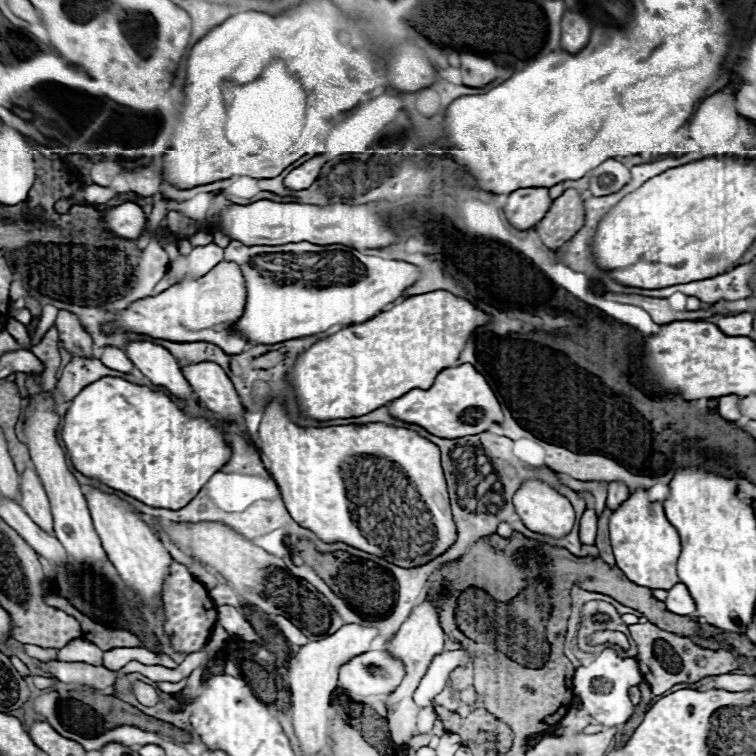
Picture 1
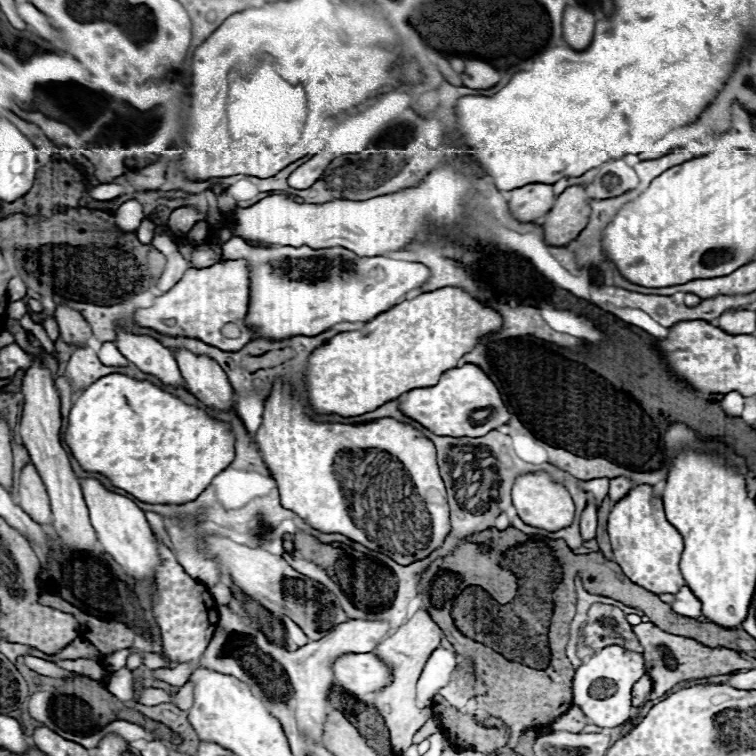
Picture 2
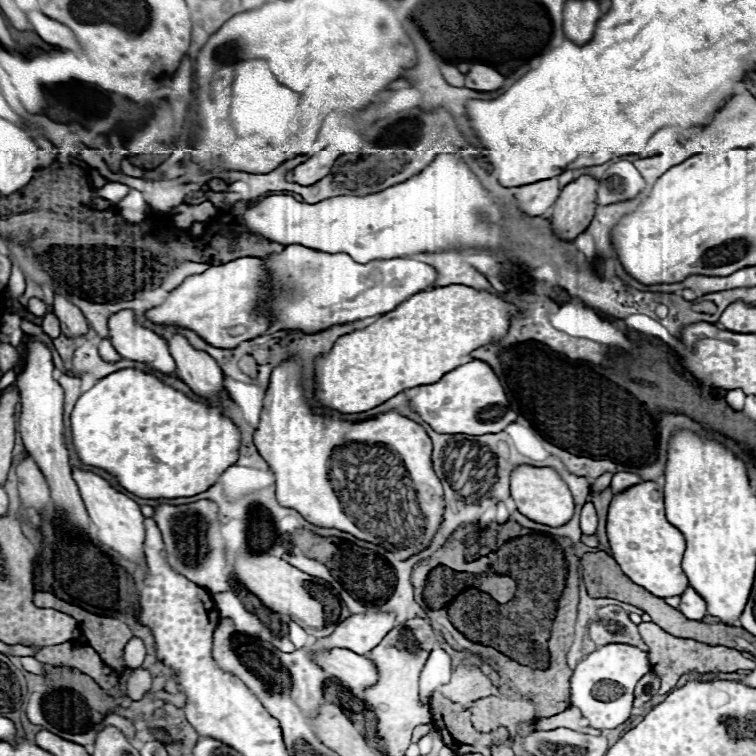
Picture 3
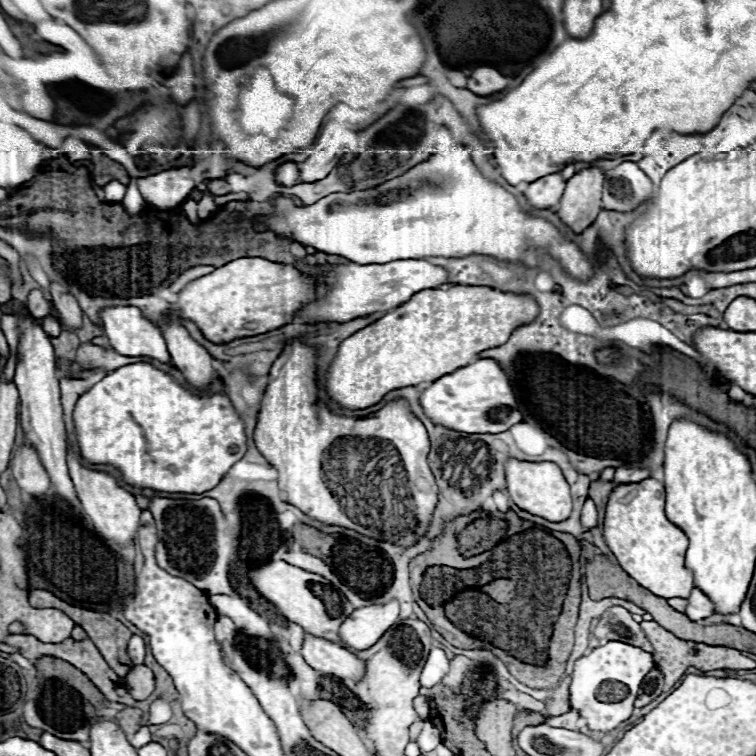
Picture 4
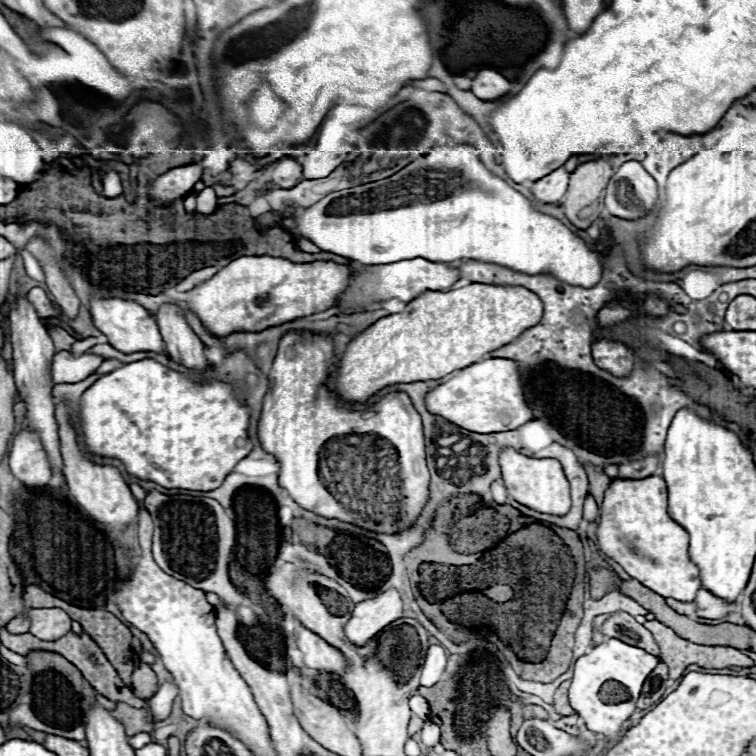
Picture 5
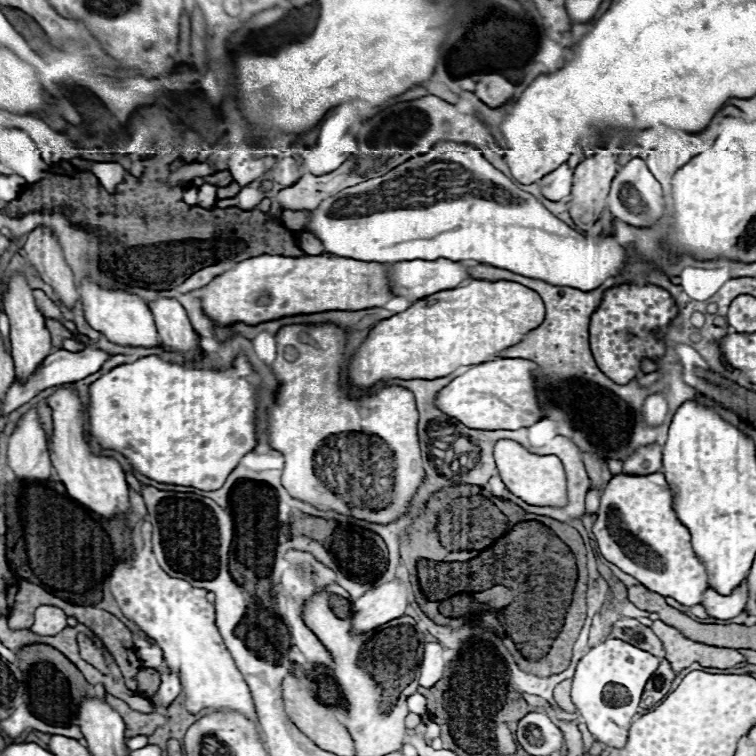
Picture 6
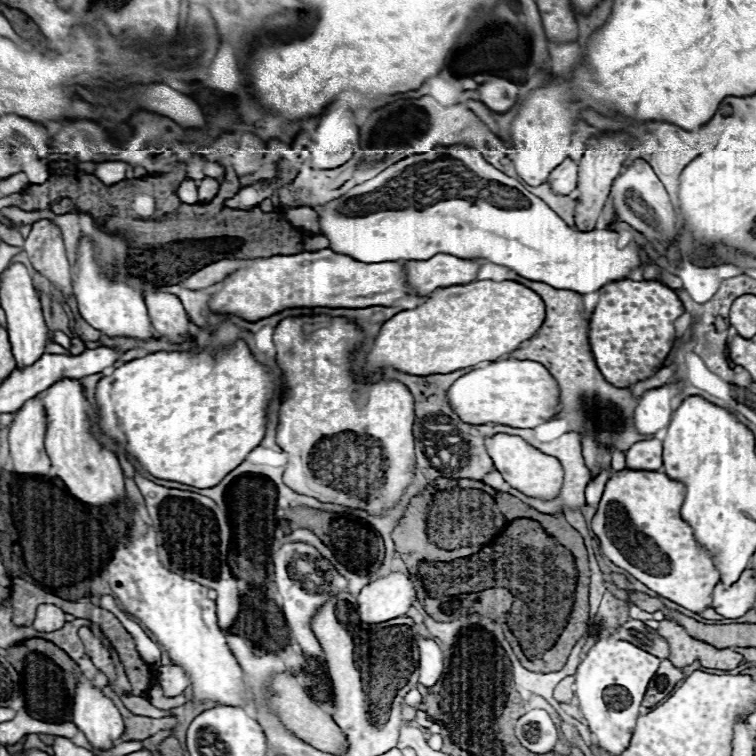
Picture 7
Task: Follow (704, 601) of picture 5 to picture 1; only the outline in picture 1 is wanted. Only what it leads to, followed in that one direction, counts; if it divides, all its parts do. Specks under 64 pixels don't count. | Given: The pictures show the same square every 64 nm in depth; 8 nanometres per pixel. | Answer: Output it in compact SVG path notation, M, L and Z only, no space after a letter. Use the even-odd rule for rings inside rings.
M676 584L668 590L668 598L664 600L666 608L678 616L696 616L696 604L688 594L688 588L684 584Z

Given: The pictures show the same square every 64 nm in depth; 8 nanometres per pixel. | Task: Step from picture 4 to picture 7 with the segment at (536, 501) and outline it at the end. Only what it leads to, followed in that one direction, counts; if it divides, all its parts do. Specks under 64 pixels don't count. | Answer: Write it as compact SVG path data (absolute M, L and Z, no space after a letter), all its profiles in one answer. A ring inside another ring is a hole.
M496 434L486 440L486 450L492 456L496 470L504 476L504 480L514 490L530 498L540 498L540 500L552 500L562 490L562 480L564 480L562 464L554 456L538 452L536 448L526 444L522 438L508 436L508 434Z

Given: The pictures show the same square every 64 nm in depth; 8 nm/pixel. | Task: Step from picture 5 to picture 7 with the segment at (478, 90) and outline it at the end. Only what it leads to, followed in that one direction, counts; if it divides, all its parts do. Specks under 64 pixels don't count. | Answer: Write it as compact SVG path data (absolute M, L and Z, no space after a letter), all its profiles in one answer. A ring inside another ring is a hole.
M492 76L486 82L480 84L480 100L492 110L492 112L506 112L518 98L518 86Z

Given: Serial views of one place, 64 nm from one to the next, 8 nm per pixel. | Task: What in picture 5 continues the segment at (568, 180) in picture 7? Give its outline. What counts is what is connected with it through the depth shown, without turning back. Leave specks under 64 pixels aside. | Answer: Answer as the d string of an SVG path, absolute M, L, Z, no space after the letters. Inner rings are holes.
M558 168L550 172L548 176L536 180L532 184L532 196L540 204L556 204L562 200L562 196L568 190L568 172L564 168Z

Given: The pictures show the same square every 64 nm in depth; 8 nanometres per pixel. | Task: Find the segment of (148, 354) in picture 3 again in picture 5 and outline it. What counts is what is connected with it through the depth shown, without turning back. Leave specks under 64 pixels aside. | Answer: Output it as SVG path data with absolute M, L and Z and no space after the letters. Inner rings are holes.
M110 298L110 300L92 300L90 308L94 326L108 336L110 346L124 354L134 354L134 352L156 352L156 354L166 354L164 350L164 340L160 336L160 330L156 326L154 316L150 316L140 304L120 300L120 298Z

